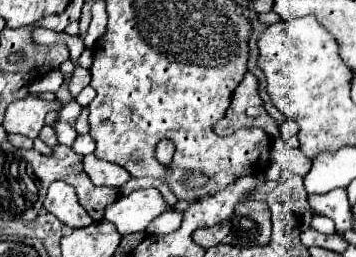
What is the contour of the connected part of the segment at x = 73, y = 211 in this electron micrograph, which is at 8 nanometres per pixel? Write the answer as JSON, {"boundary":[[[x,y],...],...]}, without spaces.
{"boundary":[[[53,182],[49,186],[43,206],[69,228],[83,228],[93,222],[91,216],[87,216],[87,210],[79,204],[75,188],[71,188],[65,182]]]}

